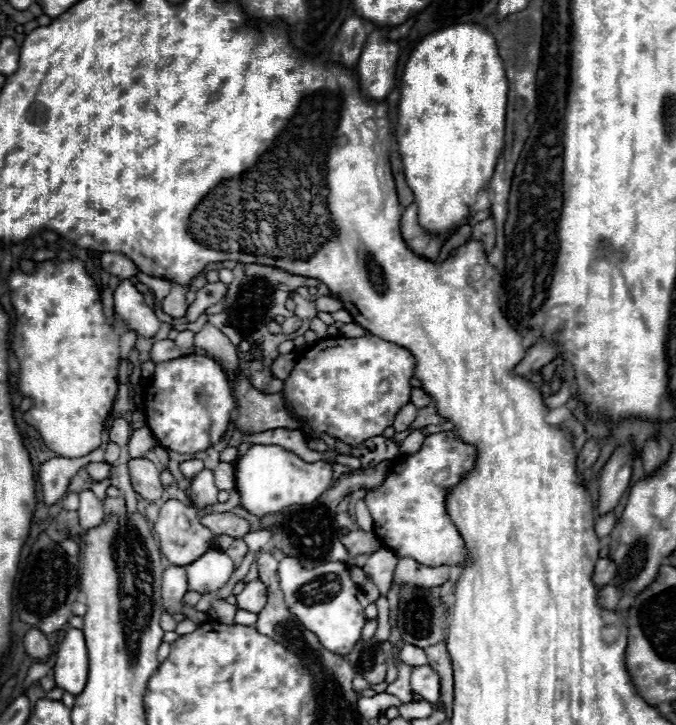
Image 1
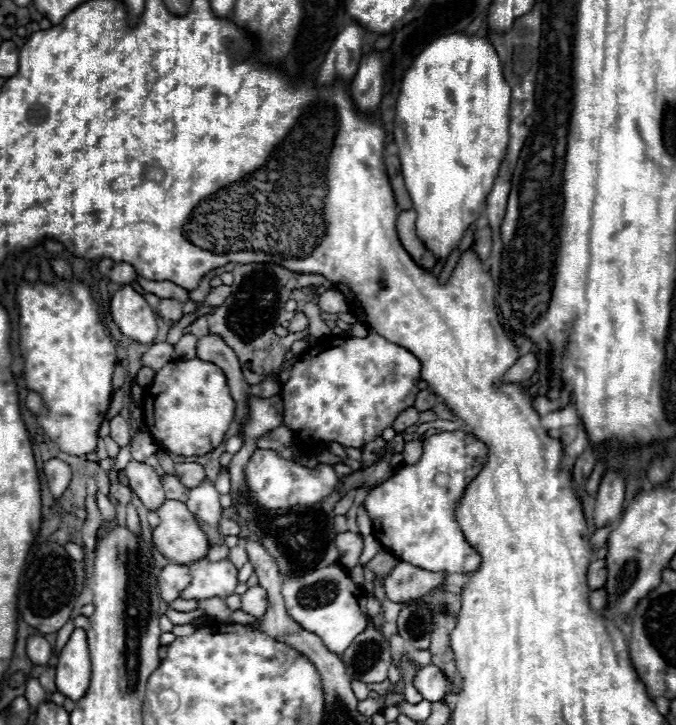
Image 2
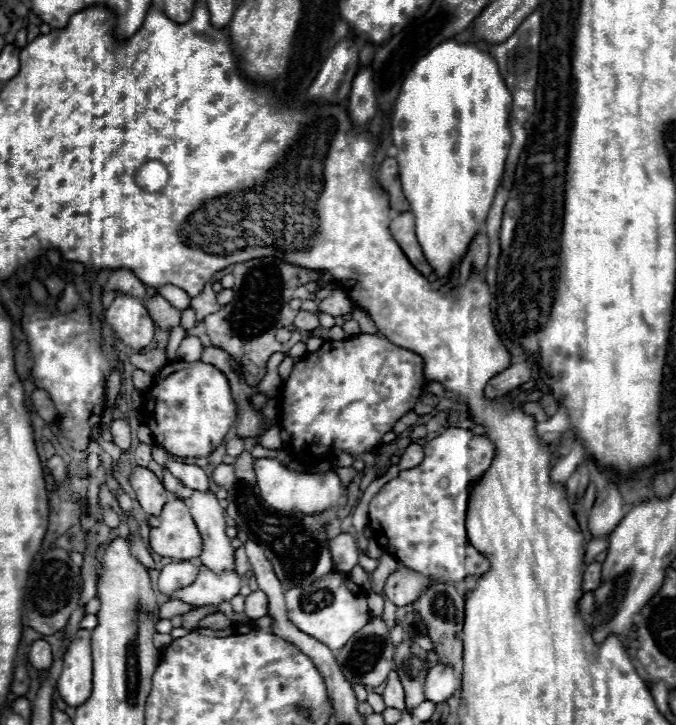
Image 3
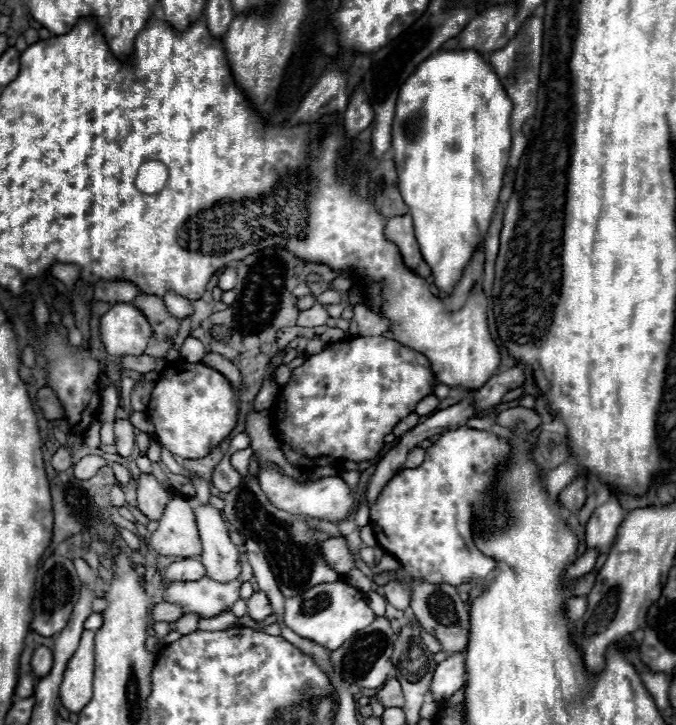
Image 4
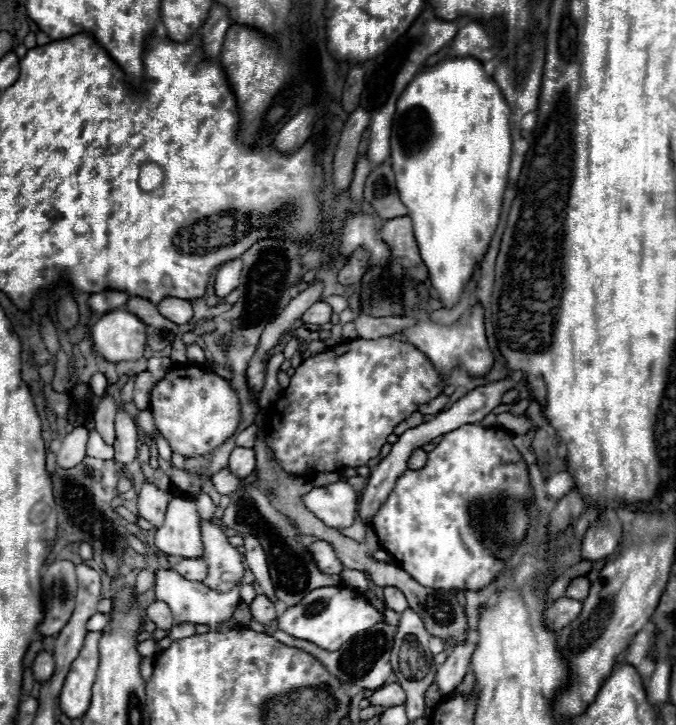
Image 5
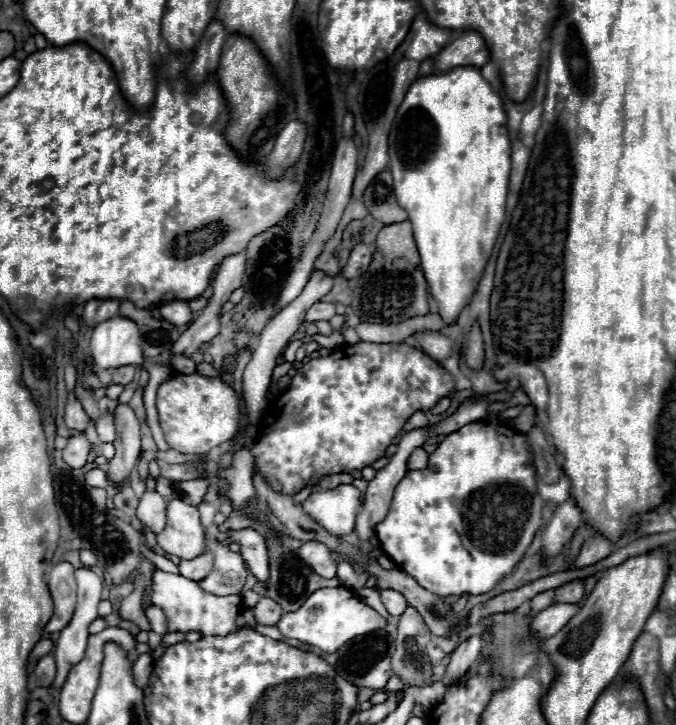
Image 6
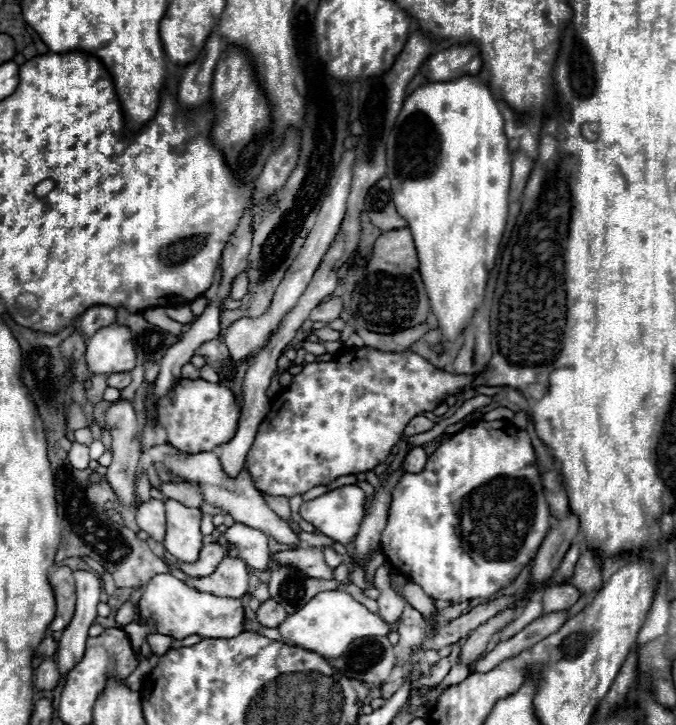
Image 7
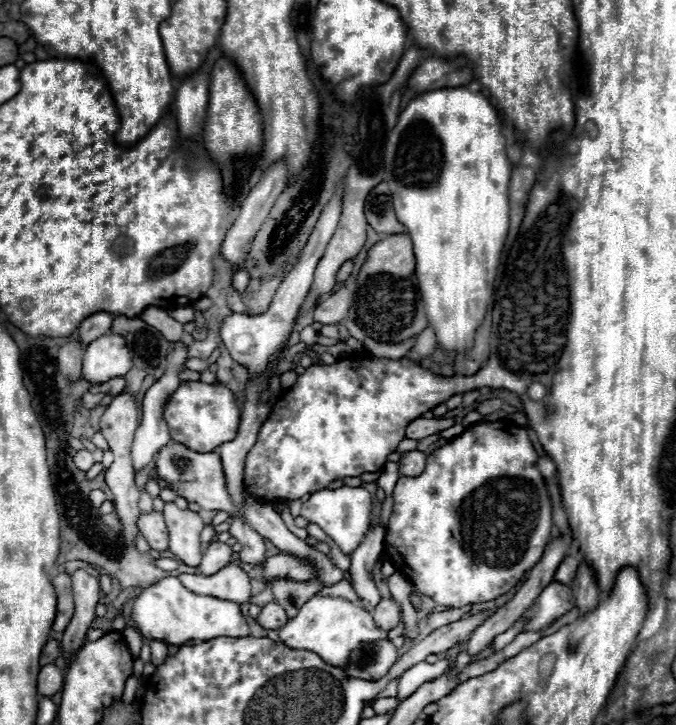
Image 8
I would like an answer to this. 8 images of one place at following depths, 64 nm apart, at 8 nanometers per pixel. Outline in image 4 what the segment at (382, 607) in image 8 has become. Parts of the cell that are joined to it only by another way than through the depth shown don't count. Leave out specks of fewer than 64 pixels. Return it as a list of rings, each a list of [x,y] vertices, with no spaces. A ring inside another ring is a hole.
[[[392,580],[383,586],[386,600],[399,610],[404,610],[410,603],[410,590],[404,582]]]

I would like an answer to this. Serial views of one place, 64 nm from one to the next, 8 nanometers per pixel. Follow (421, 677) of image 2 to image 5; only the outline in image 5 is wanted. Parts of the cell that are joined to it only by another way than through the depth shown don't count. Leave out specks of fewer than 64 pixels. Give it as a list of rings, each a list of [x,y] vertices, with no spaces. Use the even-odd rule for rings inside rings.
[[[464,642],[464,644],[454,646],[446,662],[438,666],[440,670],[436,672],[436,686],[442,696],[452,694],[454,688],[464,680],[474,648],[476,648],[474,642]]]

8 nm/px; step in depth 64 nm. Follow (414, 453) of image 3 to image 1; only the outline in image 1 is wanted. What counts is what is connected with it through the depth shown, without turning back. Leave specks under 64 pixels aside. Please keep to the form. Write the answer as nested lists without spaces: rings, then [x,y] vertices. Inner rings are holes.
[[[416,428],[416,430],[410,430],[410,434],[402,440],[402,444],[400,444],[400,452],[402,454],[412,454],[412,452],[418,452],[420,450],[420,446],[422,446],[422,442],[424,442],[424,432],[420,430],[420,428]]]

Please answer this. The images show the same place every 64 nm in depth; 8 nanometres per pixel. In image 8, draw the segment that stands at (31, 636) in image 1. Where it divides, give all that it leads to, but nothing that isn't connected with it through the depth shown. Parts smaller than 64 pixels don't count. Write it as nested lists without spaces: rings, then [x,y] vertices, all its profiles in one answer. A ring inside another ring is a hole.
[[[54,664],[42,666],[38,674],[38,692],[42,696],[52,696],[60,690],[62,690],[62,670],[58,670]]]

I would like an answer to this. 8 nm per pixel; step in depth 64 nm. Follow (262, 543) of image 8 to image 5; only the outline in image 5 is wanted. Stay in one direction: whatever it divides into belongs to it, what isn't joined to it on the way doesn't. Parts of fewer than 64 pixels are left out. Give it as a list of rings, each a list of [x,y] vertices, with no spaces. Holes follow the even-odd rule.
[[[244,536],[244,550],[246,550],[246,552],[244,552],[246,562],[248,562],[250,570],[252,570],[254,576],[256,576],[256,582],[260,584],[260,588],[264,590],[264,594],[266,594],[272,602],[278,602],[278,600],[276,600],[276,594],[274,594],[272,580],[270,580],[266,554],[264,554],[264,550],[260,548],[260,542],[256,540],[256,536]]]

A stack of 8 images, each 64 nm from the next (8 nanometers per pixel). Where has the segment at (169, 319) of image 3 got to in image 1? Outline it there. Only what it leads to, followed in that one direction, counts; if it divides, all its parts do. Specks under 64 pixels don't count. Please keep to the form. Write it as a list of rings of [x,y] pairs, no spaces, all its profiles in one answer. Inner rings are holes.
[[[170,282],[172,288],[170,288],[170,294],[162,300],[162,310],[174,318],[182,318],[186,314],[186,288],[176,284],[176,282]]]

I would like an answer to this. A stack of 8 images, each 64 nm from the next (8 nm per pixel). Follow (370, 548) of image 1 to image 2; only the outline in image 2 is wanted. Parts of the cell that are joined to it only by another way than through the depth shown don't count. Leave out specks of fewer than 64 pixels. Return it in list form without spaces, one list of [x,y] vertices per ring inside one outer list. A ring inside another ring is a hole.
[[[340,532],[334,542],[336,542],[336,546],[338,546],[340,552],[342,552],[338,564],[340,564],[342,568],[346,568],[346,570],[354,568],[354,566],[358,564],[358,558],[360,558],[362,550],[364,550],[364,540],[362,540],[362,536],[360,536],[360,534],[354,534],[354,532]]]

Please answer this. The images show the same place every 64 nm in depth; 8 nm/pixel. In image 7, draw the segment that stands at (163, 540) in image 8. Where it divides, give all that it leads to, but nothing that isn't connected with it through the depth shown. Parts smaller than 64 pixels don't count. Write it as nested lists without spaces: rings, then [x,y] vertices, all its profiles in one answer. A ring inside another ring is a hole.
[[[150,498],[148,502],[138,504],[138,508],[136,508],[136,522],[138,522],[138,526],[142,530],[146,530],[150,534],[150,538],[162,542],[164,528],[166,528],[164,502],[156,500],[156,498]]]

